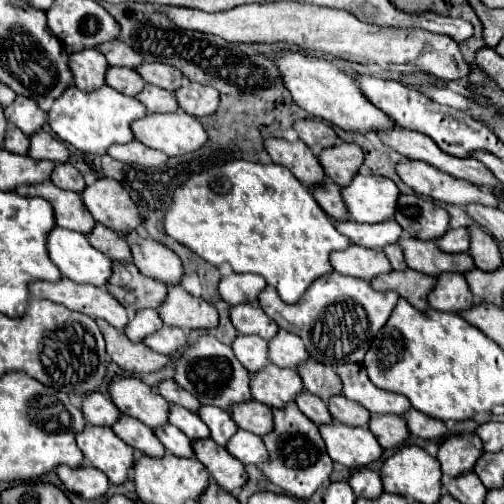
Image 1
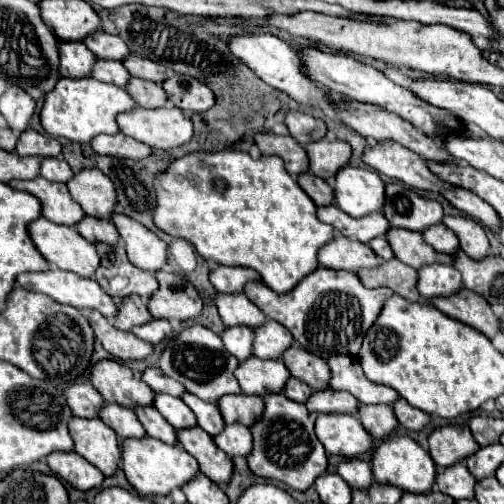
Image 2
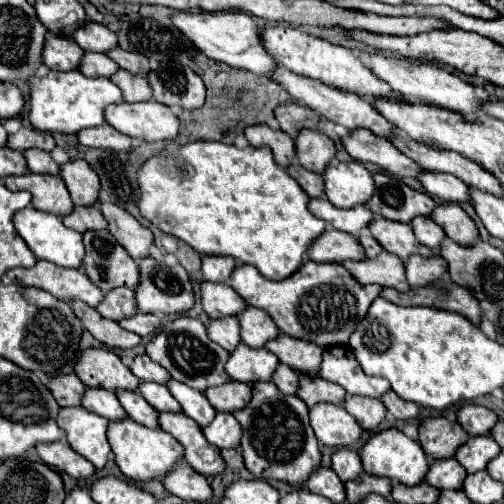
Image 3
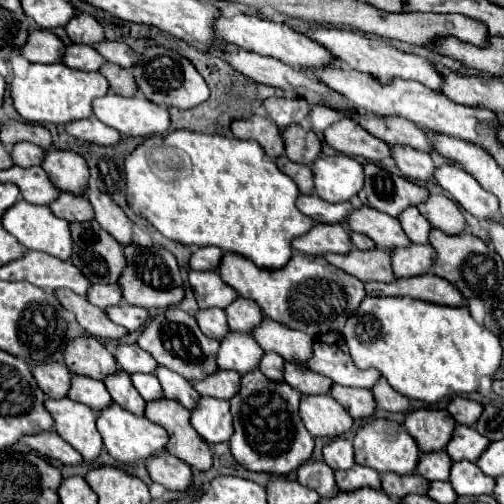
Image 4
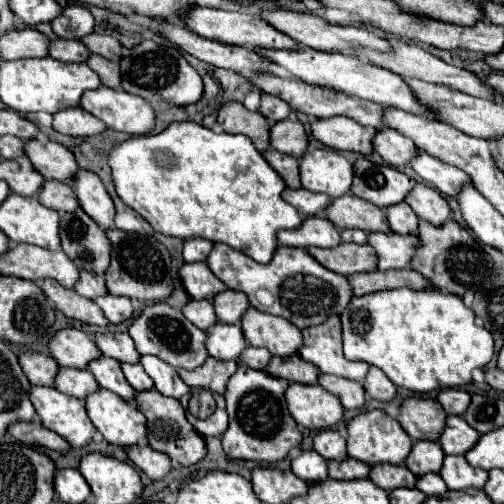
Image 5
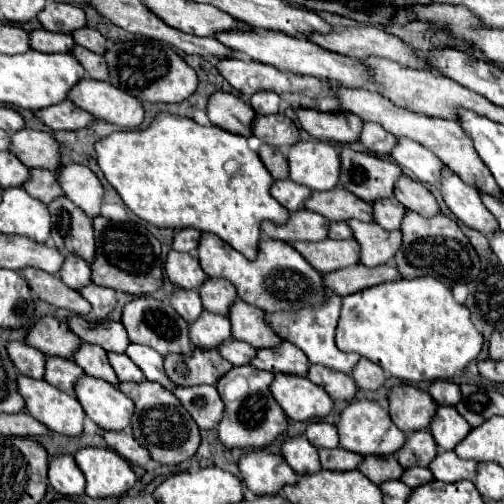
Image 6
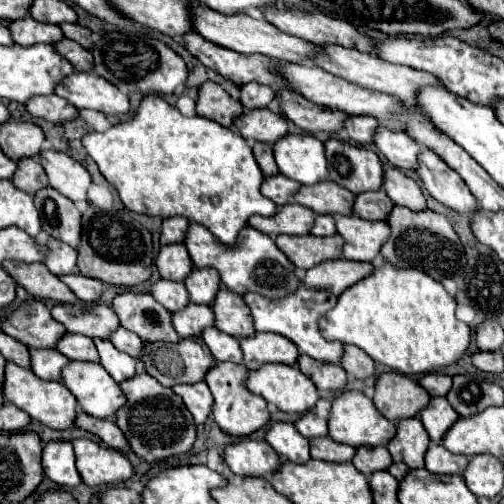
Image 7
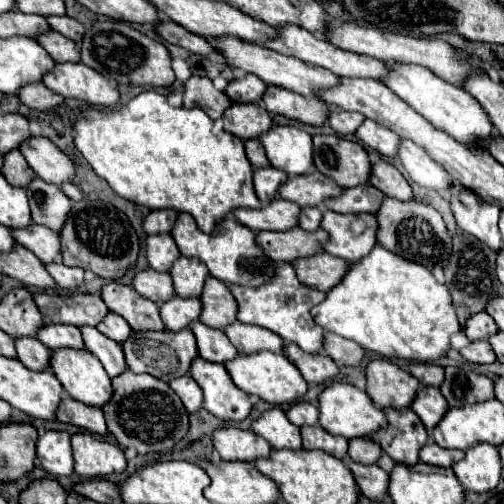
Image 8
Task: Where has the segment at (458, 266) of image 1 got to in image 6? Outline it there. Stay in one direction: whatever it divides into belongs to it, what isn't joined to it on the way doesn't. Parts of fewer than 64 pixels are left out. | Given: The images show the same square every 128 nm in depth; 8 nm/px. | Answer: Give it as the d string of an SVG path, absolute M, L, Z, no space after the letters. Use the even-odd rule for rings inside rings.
M342 186L332 188L332 192L312 192L312 200L306 204L308 210L326 216L330 222L356 218L360 222L372 222L372 206Z

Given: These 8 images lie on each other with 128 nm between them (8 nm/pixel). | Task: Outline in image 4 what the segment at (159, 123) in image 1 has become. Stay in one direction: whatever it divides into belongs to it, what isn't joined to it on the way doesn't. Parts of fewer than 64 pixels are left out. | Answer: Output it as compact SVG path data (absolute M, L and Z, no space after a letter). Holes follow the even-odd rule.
M104 94L96 100L92 100L92 112L98 120L102 120L104 124L108 124L110 128L118 130L124 136L140 136L140 138L148 138L148 136L158 136L164 134L170 126L170 114L164 106L152 104L150 100L146 100L144 96L116 96L116 94Z

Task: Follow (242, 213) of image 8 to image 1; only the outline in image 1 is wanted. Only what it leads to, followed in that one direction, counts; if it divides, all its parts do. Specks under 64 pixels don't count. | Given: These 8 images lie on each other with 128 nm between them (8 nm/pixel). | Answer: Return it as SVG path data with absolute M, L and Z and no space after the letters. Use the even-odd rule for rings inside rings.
M350 244L346 250L332 252L330 256L332 268L340 274L362 278L362 280L372 280L378 274L392 272L392 266L382 250L374 248L360 248L356 244Z

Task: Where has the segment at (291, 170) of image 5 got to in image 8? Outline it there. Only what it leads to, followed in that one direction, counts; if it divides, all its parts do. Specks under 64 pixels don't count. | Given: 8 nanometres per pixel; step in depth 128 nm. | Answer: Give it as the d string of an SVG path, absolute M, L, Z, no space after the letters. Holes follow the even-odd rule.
M256 138L246 140L244 146L246 146L246 156L248 156L248 160L250 160L250 164L252 164L254 168L264 168L264 166L270 164L268 158L266 158L264 146L260 144L260 140L256 140Z

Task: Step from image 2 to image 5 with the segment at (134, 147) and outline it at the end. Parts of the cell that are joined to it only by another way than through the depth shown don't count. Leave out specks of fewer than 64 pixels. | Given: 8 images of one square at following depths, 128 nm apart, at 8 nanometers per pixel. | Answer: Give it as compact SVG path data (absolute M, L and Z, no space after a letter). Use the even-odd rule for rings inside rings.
M66 108L64 112L56 112L52 128L68 136L94 136L106 130L102 120L98 120L82 108Z

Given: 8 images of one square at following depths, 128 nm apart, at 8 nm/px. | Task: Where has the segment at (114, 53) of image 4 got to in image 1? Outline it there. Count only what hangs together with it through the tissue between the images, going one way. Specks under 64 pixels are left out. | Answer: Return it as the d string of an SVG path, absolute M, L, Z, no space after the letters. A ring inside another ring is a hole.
M144 62L144 64L140 64L140 68L136 68L136 72L142 76L144 82L160 86L168 92L174 92L176 88L180 88L184 84L182 72L176 70L174 66L162 64L162 62Z

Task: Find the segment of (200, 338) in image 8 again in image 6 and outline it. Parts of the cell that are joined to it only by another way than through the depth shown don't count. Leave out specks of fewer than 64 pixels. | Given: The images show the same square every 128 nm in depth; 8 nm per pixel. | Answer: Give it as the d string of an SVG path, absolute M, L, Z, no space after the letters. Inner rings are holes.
M226 340L224 344L220 344L218 352L224 358L228 358L228 362L232 362L234 366L250 364L250 360L256 356L256 350L250 344L244 344L240 340Z

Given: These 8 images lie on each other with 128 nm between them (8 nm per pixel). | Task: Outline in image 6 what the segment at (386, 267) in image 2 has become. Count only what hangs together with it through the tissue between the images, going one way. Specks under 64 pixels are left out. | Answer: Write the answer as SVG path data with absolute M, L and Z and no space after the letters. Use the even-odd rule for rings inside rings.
M294 240L290 244L296 248L308 264L314 264L320 274L328 274L338 268L346 268L352 264L358 264L360 258L360 246L356 240L320 240L316 244Z

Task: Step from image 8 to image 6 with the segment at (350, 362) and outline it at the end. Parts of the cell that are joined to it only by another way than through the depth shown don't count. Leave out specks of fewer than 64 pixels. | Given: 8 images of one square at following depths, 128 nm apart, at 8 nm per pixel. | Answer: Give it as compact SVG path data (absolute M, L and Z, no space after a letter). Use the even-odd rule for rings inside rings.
M364 358L358 360L356 368L352 370L352 378L354 378L354 382L356 382L360 388L364 388L364 390L376 390L376 388L380 388L380 386L384 384L384 380L386 380L384 370L382 370L380 366L376 366L374 362L364 360Z

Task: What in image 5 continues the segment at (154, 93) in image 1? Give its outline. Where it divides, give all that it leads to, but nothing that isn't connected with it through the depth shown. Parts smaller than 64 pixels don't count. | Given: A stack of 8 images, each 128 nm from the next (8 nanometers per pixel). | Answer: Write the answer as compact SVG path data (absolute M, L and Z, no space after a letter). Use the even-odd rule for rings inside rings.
M90 54L88 56L88 66L100 76L100 82L108 88L120 88L120 68L116 62L110 62L102 56L96 56L96 54Z

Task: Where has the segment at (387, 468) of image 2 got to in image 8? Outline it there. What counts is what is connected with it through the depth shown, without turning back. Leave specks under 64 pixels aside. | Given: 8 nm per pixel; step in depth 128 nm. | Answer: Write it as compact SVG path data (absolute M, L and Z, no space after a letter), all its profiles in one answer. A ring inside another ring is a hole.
M332 380L318 396L318 410L320 410L320 420L318 420L320 426L326 428L330 434L346 436L348 440L356 438L356 436L372 436L376 430L386 428L386 424L388 424L384 412L372 404L372 400L366 392L358 390L352 384L344 384L344 382L336 382L336 380Z

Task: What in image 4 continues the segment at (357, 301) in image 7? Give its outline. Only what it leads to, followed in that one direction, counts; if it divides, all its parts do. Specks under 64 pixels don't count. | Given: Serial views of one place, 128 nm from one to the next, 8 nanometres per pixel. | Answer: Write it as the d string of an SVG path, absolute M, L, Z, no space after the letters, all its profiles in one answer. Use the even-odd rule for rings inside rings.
M366 296L360 308L346 320L342 336L358 368L380 370L380 374L394 390L428 404L438 402L446 396L470 394L478 390L478 376L494 376L502 362L502 346L498 338L488 328L480 326L470 316L466 306L438 306L410 296Z

